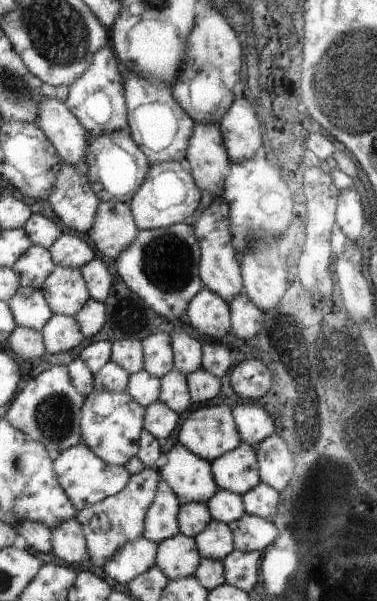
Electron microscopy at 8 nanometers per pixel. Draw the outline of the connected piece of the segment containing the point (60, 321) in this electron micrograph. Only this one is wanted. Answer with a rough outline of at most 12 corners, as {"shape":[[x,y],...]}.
{"shape":[[54,314],[41,331],[50,354],[82,342],[79,321]]}

